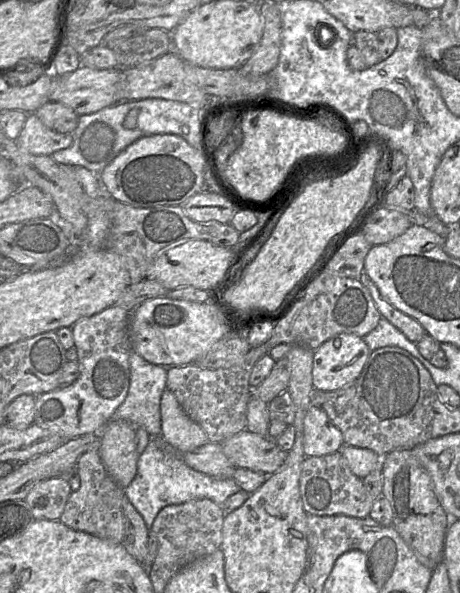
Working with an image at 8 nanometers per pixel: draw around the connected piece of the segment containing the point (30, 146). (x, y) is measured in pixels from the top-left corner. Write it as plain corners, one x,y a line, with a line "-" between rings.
35,113
27,114
26,121
16,143
32,155
51,156
54,152
71,146
71,133
58,133
46,127

